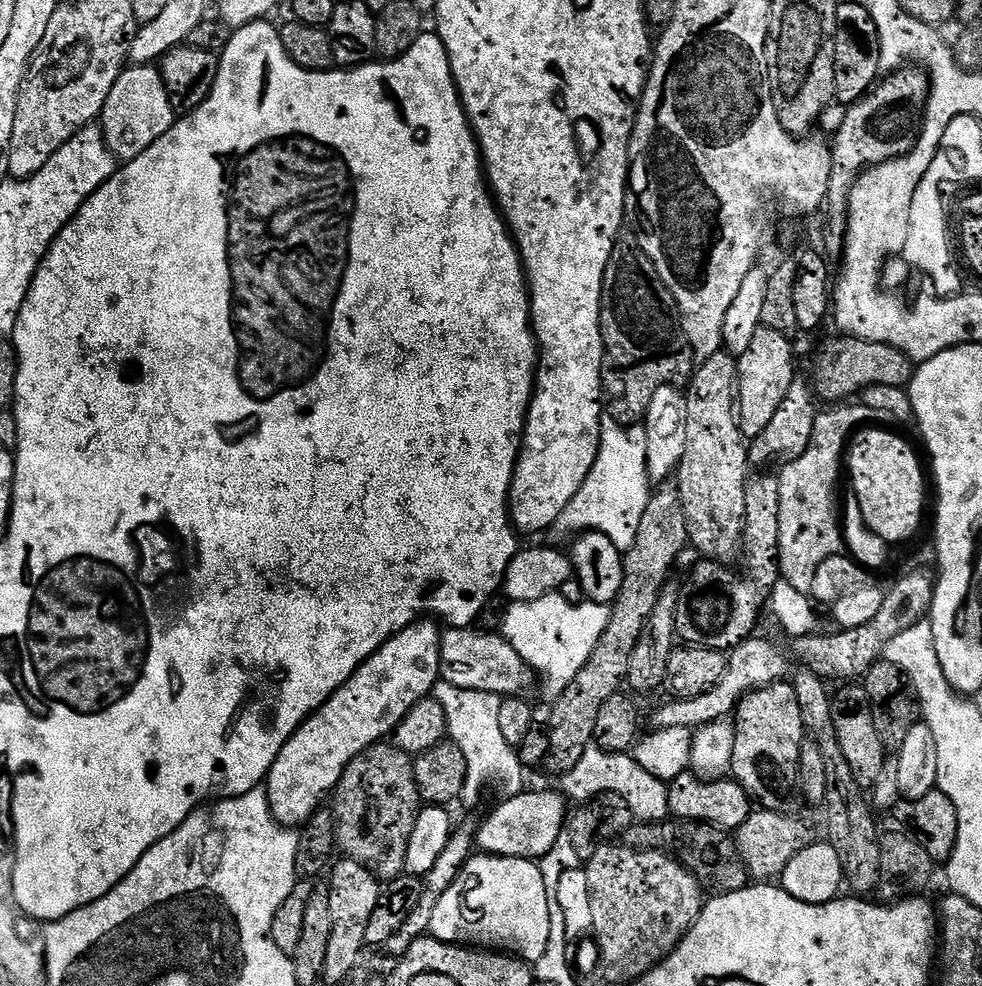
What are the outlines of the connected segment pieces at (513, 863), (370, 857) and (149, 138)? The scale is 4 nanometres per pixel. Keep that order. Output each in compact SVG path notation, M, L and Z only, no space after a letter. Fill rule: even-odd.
M473 855L446 894L438 898L428 931L444 943L483 946L503 950L525 962L538 961L550 942L550 911L539 863L509 856Z
M392 742L373 744L371 748L358 754L358 758L354 758L354 762L350 762L350 766L346 766L336 787L334 799L336 799L335 811L340 813L335 817L335 835L339 851L344 851L341 853L347 859L369 868L375 874L376 879L381 882L391 882L396 877L405 875L407 846L410 844L415 820L422 807L420 791L416 785L416 766L413 757ZM341 812L368 812L368 836L366 833L360 832L360 828L356 824L352 824L348 828L348 820L342 816Z
M128 66L120 73L118 82L114 82L114 90L110 90L110 98L106 98L106 106L102 113L104 140L117 161L127 162L138 158L158 138L162 138L176 123L178 114L172 108L170 98L166 94L164 79L156 66Z

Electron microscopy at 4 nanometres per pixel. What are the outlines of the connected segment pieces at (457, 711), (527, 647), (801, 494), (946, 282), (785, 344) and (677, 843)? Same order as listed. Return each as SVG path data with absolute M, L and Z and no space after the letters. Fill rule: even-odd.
M443 680L437 681L432 696L446 710L449 737L466 757L466 786L461 796L463 804L476 805L485 788L494 782L502 785L507 797L516 796L525 791L526 770L515 757L508 758L507 744L501 738L498 721L501 697L486 691L464 691Z
M559 594L543 596L534 602L512 602L507 605L508 613L504 616L504 629L502 635L504 639L522 654L522 658L532 667L533 673L542 675L548 679L548 688L552 694L563 692L564 688L578 678L578 674L588 662L590 656L594 654L594 648L602 638L606 626L612 617L612 608L606 604L593 604L585 602L582 604L571 604L566 602L566 598Z
M859 402L829 408L832 408L829 412L821 411L817 415L806 452L797 461L783 465L778 472L780 574L795 590L807 594L810 593L815 571L822 562L845 551L842 516L838 511L842 500L839 495L836 497L840 488L840 472L842 476L846 449L854 433L861 426L875 425L878 420L874 410L866 410Z
M920 182L916 194L914 194L914 199L912 199L910 224L905 241L905 250L901 253L901 257L911 269L916 270L916 268L918 268L932 280L932 286L934 288L932 290L937 297L951 298L955 295L959 295L963 291L962 283L964 283L964 280L960 275L959 268L953 264L954 257L947 241L947 207L944 205L944 197L942 198L941 194L941 189L935 186L935 184L932 184L932 187L928 188L928 184Z
M761 326L751 339L749 349L738 356L739 421L748 438L762 434L786 398L792 380L798 376L792 343L789 337L778 334L778 330Z
M669 818L653 824L633 822L622 837L625 848L636 852L663 852L664 855L680 861L701 885L708 884L717 893L737 892L749 887L748 868L742 862L740 851L736 849L735 839L727 831L701 820L678 820Z

